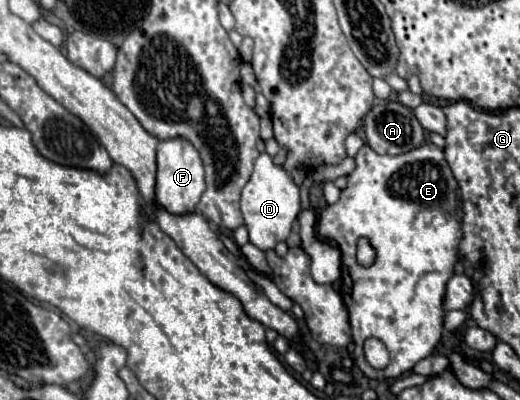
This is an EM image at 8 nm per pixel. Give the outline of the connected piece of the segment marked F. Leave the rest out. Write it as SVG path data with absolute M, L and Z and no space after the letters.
M184 137L166 139L158 143L158 175L156 175L156 201L170 213L182 215L196 209L204 193L204 167L198 149Z

